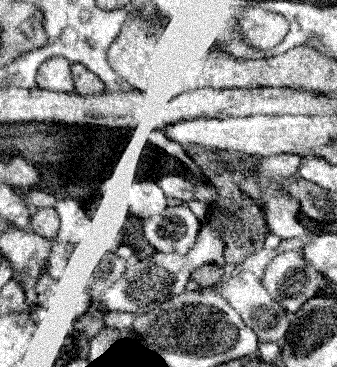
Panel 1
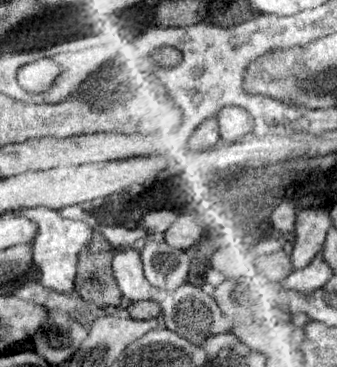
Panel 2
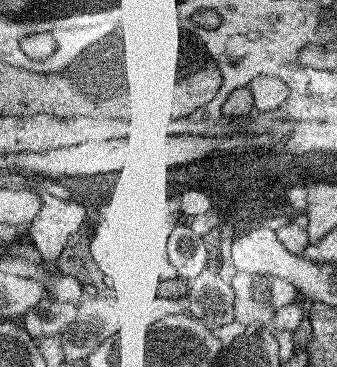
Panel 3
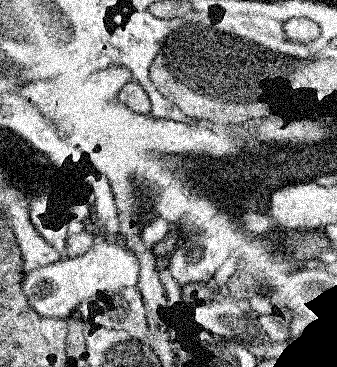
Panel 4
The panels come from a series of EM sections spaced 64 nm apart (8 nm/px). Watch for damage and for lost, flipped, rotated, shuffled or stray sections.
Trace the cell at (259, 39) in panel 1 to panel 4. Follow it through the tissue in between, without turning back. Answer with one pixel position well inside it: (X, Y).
(301, 31)

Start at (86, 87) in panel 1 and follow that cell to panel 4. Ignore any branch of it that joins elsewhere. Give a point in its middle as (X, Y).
(133, 94)

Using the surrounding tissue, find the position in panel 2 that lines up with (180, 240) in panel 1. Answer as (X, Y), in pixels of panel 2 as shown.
(163, 275)

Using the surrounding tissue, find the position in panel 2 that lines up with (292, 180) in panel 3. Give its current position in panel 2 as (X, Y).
(270, 204)

